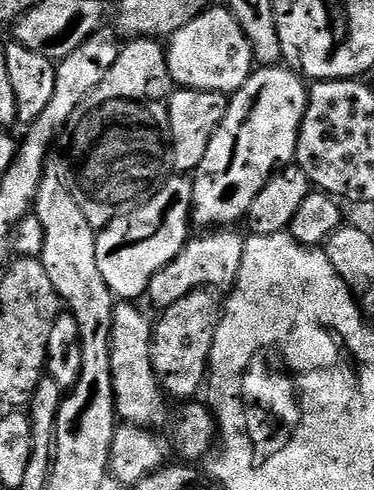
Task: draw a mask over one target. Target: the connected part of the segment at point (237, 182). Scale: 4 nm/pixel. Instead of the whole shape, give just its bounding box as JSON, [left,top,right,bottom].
[192,67,308,227]

